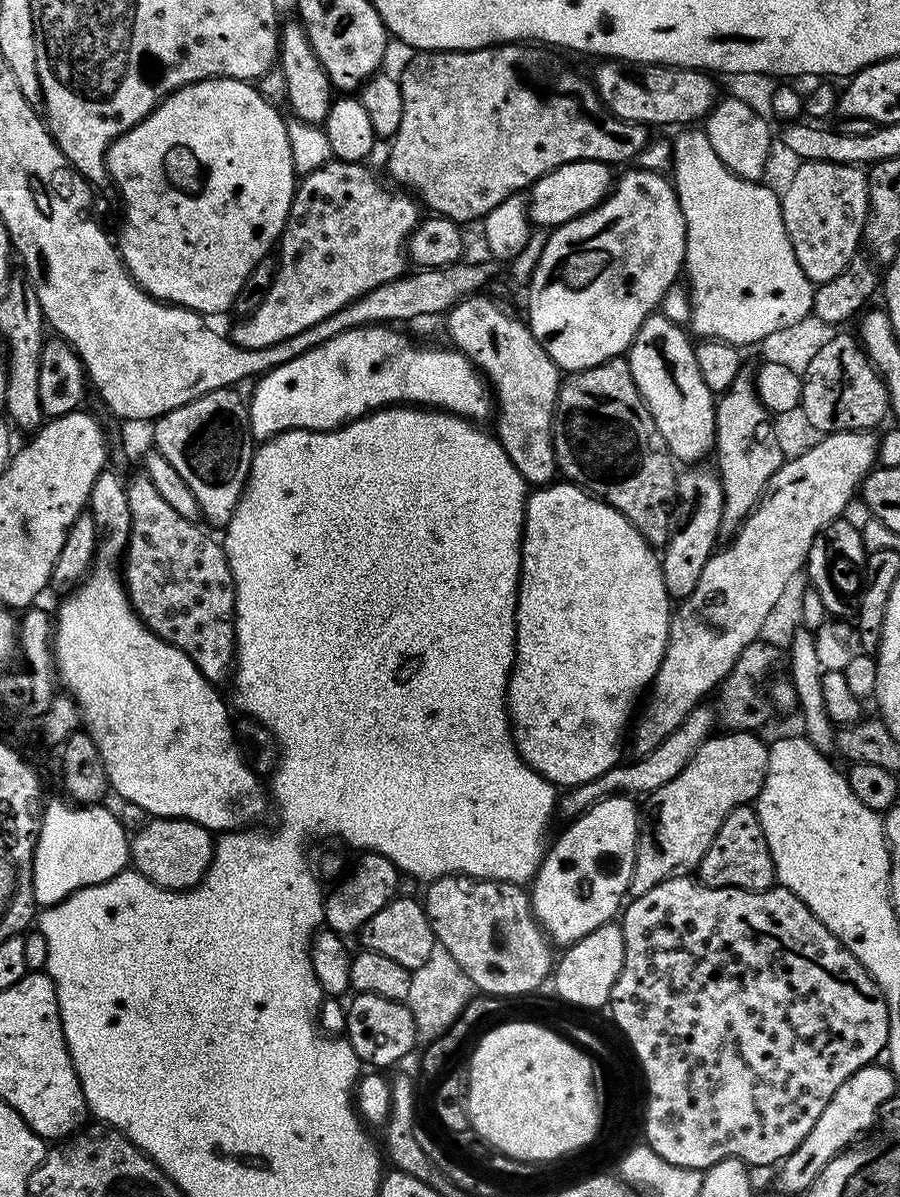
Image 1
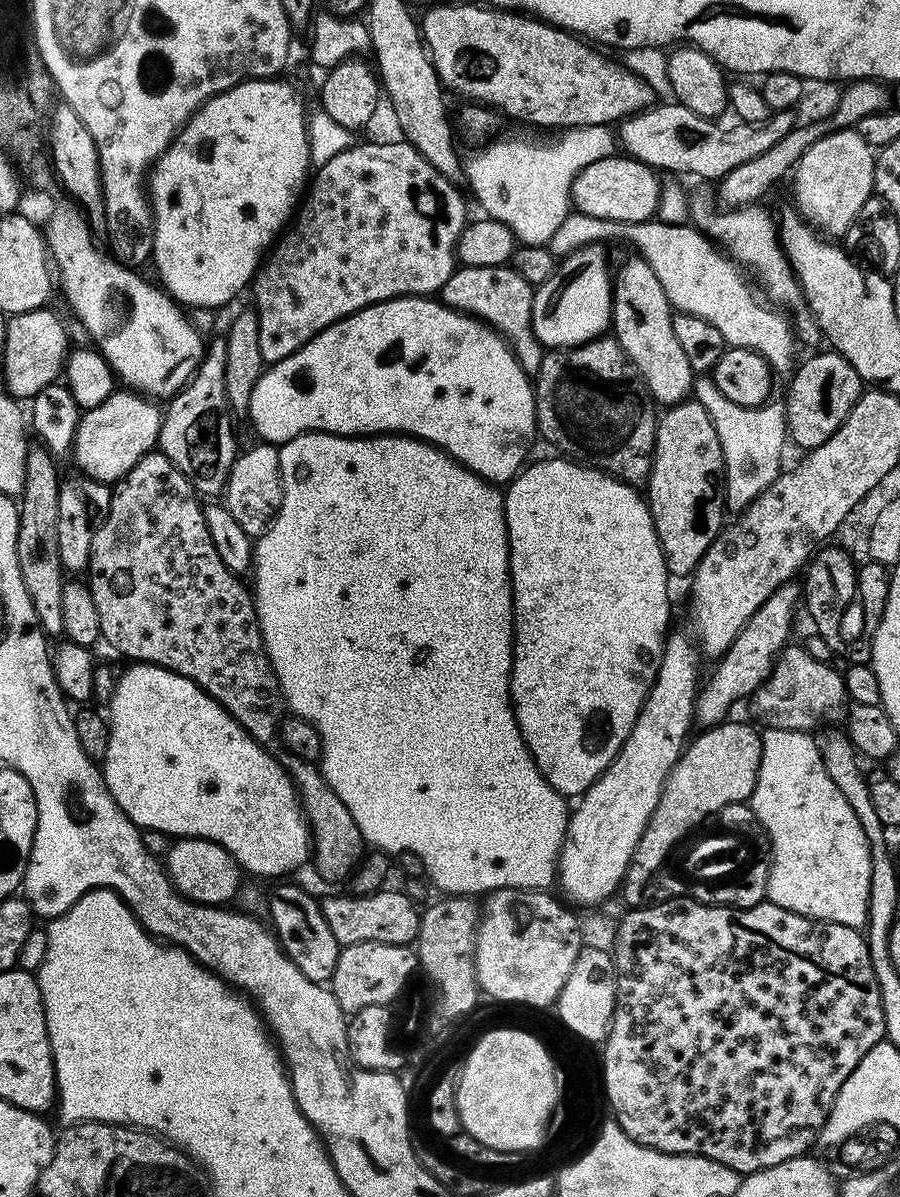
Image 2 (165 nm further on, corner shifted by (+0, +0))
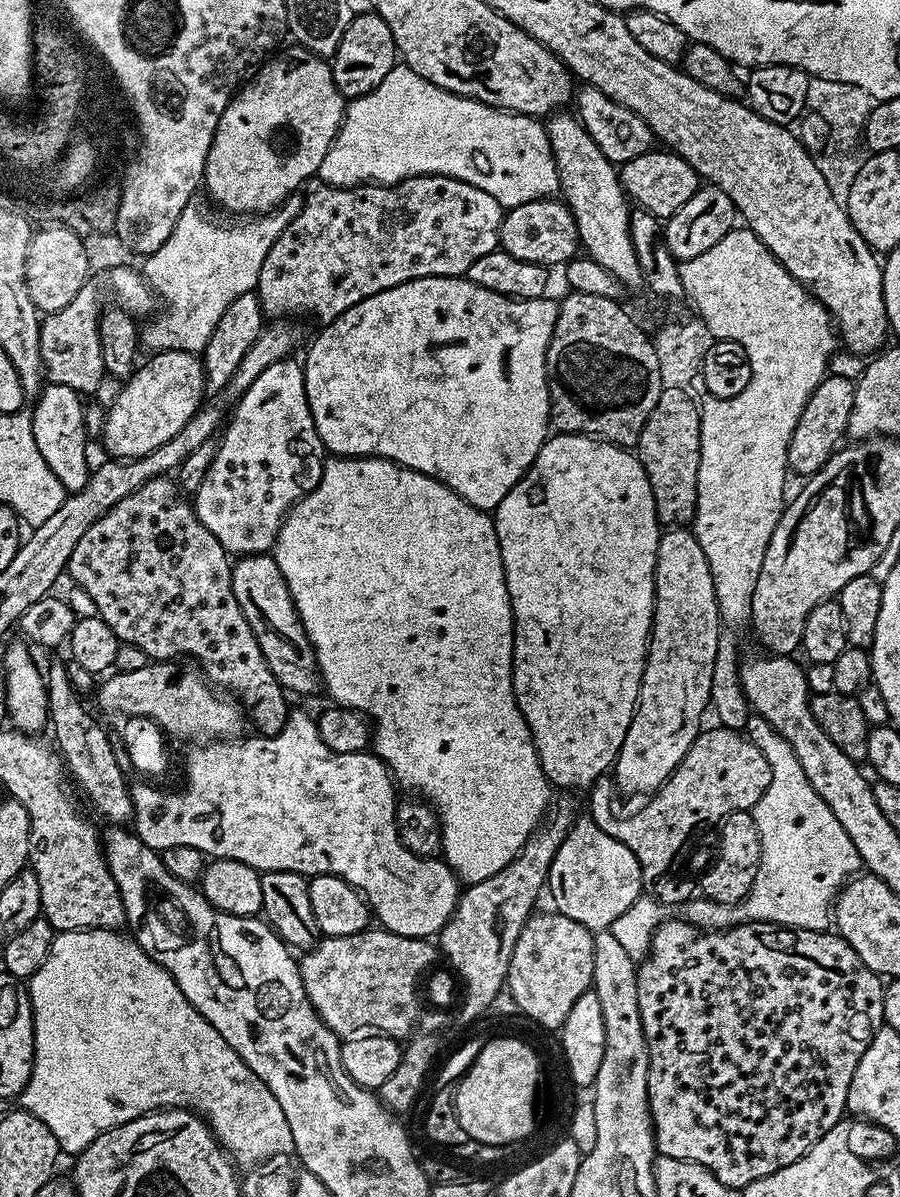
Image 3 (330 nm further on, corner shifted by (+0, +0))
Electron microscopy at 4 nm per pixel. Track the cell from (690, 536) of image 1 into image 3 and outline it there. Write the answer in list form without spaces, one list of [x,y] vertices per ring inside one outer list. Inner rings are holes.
[[[663,388],[646,426],[636,443],[635,453],[646,470],[654,494],[656,518],[664,526],[688,526],[696,519],[698,462],[700,461],[700,405],[688,388]]]

